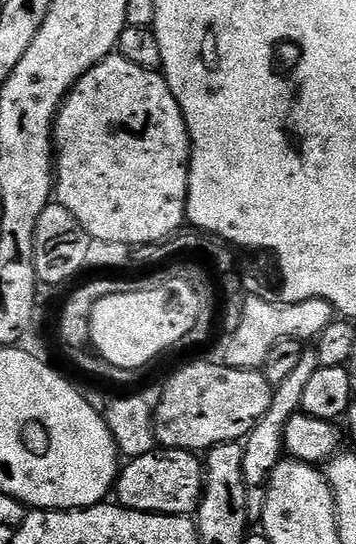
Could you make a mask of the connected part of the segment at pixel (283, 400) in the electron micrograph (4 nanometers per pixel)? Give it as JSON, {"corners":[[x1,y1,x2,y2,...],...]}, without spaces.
{"corners":[[306,350,305,356,295,365,295,370,291,372,291,377,283,381,283,385,274,387,271,405,267,405,267,413,251,429,251,433,243,440,243,481,248,488,246,493,249,502,250,520,260,520,265,504,265,488,269,485,269,475,281,464,283,458,283,448,285,446,285,426,292,415,301,411,303,392,306,390,307,381,311,380,311,373,315,373,317,366,316,350]]}

